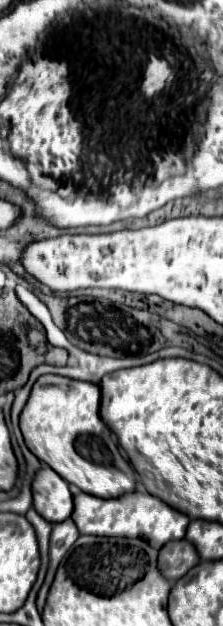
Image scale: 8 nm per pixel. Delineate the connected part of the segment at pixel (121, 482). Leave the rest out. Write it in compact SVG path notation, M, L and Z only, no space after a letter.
M40 376L20 414L26 446L66 482L98 498L118 498L136 490L136 474L122 458L114 434L100 418L100 386L62 376Z

